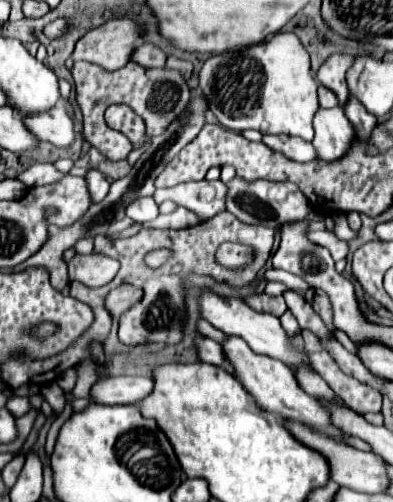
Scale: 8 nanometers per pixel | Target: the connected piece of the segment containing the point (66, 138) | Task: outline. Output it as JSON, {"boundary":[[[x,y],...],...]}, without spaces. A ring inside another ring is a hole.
{"boundary":[[[55,106],[49,112],[41,112],[41,116],[33,116],[23,120],[31,132],[45,142],[51,142],[59,148],[69,148],[75,140],[75,132],[71,128],[71,118],[67,116],[63,106]]]}

